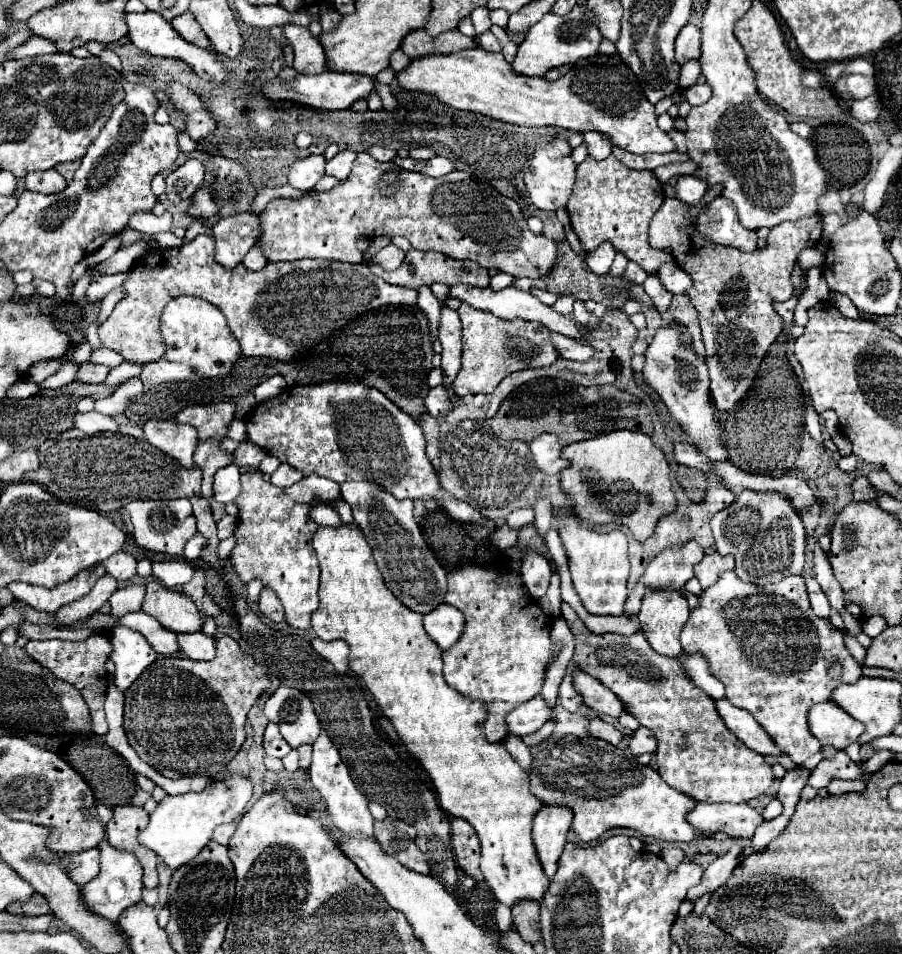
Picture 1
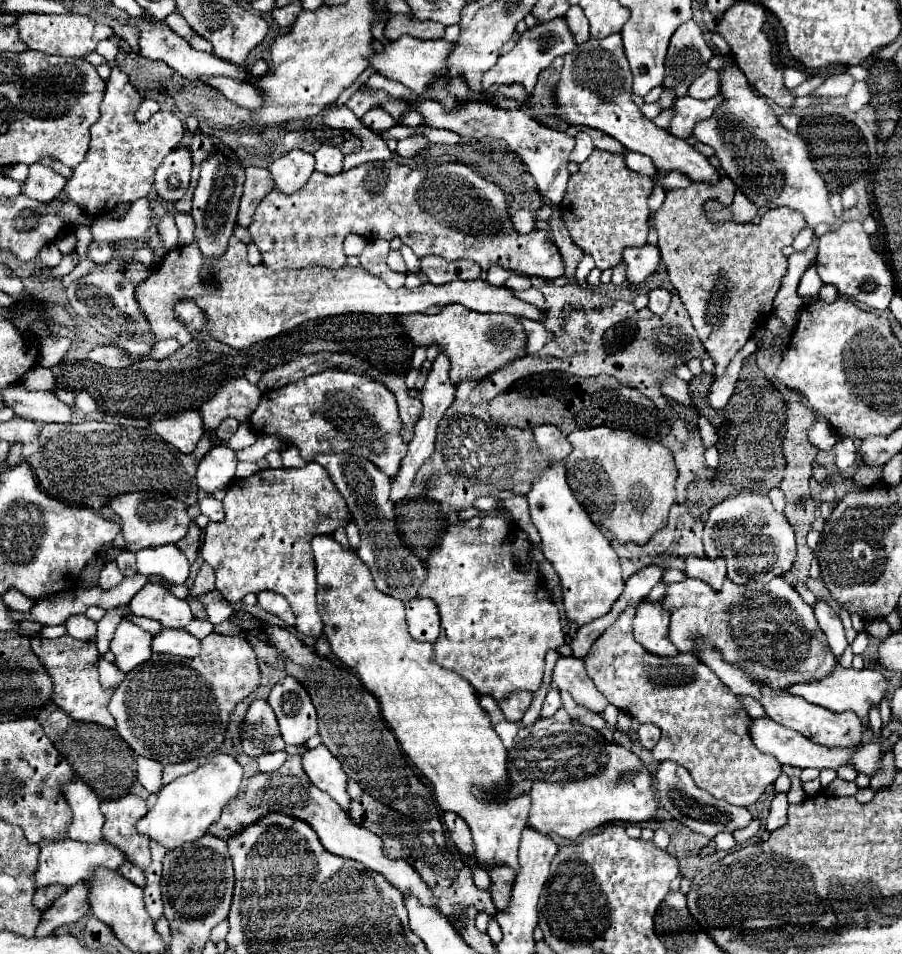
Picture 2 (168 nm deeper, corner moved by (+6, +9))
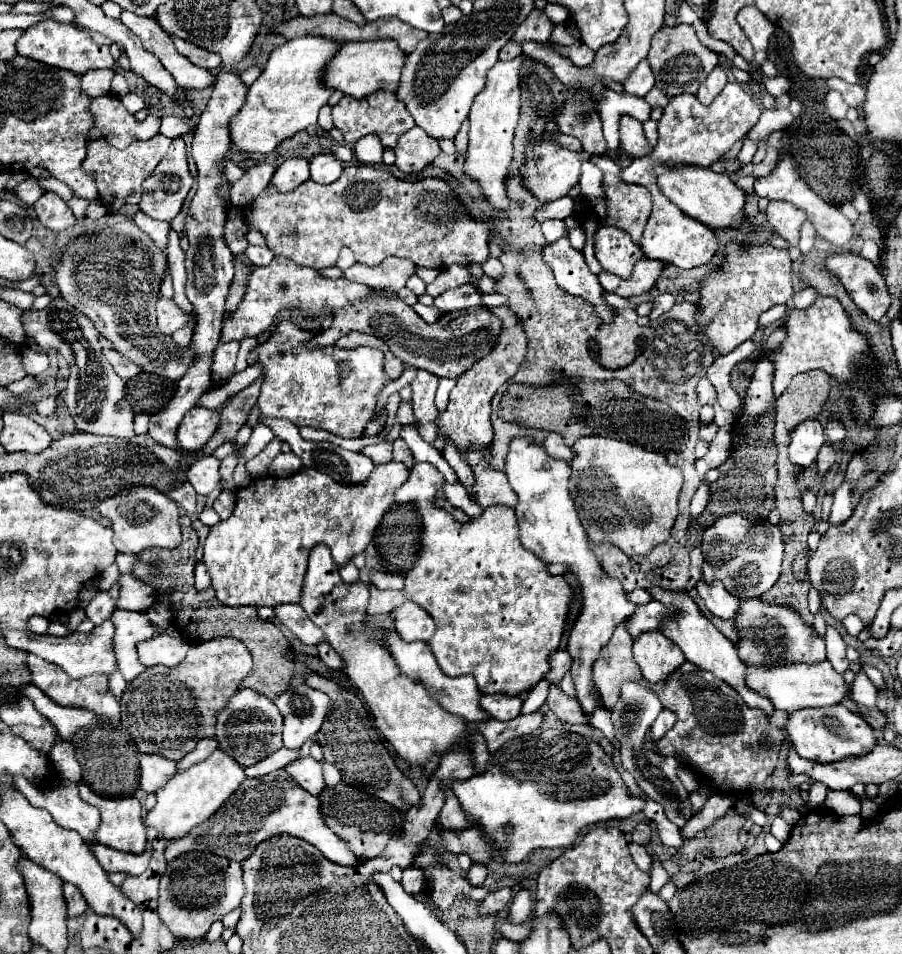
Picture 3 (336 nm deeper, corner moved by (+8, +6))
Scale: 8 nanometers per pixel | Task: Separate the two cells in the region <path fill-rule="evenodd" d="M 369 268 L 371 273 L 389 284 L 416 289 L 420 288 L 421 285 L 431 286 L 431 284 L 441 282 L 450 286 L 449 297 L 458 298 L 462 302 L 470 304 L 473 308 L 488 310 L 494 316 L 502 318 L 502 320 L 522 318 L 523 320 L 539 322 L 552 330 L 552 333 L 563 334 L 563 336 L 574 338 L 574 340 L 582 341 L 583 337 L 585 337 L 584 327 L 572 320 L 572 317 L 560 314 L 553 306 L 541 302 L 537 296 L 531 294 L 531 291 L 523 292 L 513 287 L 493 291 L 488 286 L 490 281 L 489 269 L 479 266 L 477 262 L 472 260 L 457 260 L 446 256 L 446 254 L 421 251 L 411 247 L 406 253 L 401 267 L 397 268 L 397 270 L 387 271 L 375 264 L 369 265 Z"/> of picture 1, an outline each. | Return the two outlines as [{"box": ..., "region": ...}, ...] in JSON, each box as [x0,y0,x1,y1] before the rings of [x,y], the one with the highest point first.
[{"box":[369,249,490,289],"region":[[[414,249],[408,250],[401,267],[395,271],[387,271],[381,266],[371,264],[369,265],[371,273],[378,276],[389,284],[396,284],[398,286],[407,287],[410,289],[420,288],[421,285],[428,285],[439,283],[447,286],[456,286],[456,284],[468,284],[474,288],[486,288],[489,285],[490,275],[489,269],[483,268],[472,260],[457,260],[450,258],[446,254],[441,254],[433,251],[421,251]]]},{"box":[448,284,585,341],"region":[[[456,284],[456,286],[450,286],[448,296],[458,298],[462,302],[470,304],[473,308],[488,310],[494,316],[502,318],[502,320],[522,318],[523,320],[539,322],[543,326],[547,326],[549,330],[552,330],[552,333],[563,334],[563,336],[574,338],[574,340],[582,341],[583,337],[585,337],[584,327],[581,327],[579,323],[572,320],[572,317],[560,314],[553,306],[548,306],[548,304],[541,302],[537,296],[531,294],[531,291],[523,292],[513,287],[493,291],[490,286],[486,288],[474,288],[468,284]]]}]

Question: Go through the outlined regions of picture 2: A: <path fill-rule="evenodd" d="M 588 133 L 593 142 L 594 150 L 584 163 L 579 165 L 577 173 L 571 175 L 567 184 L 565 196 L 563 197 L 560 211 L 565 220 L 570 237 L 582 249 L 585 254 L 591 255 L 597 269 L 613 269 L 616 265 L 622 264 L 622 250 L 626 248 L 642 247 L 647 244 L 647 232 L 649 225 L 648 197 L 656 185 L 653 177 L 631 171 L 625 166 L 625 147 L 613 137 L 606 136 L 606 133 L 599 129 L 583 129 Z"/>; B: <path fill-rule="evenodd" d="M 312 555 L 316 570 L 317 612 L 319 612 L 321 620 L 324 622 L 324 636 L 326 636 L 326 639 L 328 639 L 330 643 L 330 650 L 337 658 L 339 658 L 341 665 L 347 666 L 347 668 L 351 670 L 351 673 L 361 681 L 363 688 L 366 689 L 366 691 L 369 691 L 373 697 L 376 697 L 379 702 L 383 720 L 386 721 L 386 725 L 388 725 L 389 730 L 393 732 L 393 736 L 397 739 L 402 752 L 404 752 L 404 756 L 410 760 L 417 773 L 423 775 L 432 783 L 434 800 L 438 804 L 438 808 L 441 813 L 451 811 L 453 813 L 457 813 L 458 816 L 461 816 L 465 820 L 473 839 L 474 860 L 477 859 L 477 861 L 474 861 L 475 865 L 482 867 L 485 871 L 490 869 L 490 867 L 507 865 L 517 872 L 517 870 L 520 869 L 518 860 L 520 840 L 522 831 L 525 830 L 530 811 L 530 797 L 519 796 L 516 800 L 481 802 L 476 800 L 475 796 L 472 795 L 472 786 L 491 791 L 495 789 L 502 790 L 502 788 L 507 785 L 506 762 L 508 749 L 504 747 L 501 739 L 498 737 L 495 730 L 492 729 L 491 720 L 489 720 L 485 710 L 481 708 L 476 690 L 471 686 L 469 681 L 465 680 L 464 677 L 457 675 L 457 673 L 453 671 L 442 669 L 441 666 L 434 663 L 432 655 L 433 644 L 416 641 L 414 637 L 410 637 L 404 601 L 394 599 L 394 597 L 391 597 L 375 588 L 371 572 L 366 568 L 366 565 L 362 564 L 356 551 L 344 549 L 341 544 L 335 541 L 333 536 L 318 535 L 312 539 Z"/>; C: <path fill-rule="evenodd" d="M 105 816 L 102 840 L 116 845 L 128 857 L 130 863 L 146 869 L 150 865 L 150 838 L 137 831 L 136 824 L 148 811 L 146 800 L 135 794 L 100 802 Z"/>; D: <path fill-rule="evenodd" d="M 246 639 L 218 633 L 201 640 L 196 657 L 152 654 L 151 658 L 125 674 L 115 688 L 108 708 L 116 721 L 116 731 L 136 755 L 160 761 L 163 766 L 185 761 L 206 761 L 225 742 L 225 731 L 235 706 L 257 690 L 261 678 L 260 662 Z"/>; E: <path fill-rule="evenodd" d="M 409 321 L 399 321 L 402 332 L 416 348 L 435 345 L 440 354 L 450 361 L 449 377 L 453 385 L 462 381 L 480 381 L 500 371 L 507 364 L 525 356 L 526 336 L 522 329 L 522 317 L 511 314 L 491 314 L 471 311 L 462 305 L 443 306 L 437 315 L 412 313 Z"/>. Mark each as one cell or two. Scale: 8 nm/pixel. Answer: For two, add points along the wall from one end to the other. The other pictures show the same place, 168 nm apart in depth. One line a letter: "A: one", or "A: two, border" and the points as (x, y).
A: two, border (594, 148), (608, 150), (622, 154)
B: one
C: one
D: one
E: one

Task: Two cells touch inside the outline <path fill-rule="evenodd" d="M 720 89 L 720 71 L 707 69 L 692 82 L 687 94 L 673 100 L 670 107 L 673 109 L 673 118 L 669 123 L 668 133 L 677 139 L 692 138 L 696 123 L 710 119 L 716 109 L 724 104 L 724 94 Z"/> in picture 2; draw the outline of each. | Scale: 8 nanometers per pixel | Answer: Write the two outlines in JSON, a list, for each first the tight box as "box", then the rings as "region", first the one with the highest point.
[{"box":[687,69,721,100],"region":[[[707,69],[703,75],[698,77],[696,81],[689,86],[687,94],[695,99],[707,100],[715,97],[720,93],[721,75],[720,71]]]},{"box":[668,92,724,139],"region":[[[721,92],[707,100],[695,99],[689,94],[676,97],[670,107],[673,109],[673,118],[669,123],[668,133],[677,139],[692,138],[696,123],[710,119],[721,104],[724,104],[724,94]]]}]

